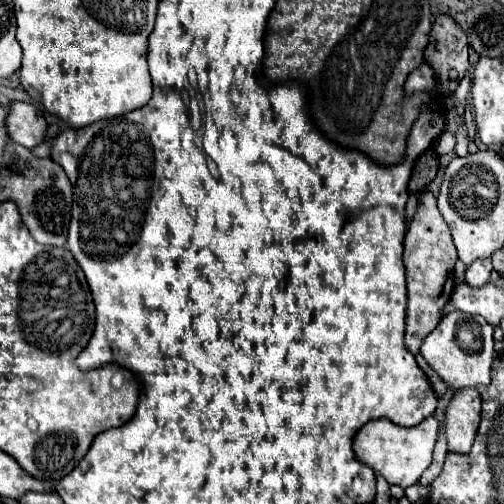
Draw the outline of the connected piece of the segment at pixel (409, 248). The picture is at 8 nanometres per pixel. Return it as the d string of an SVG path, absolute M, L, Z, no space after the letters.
M425 190L419 210L413 216L407 234L405 234L405 254L403 262L407 268L407 330L405 330L405 346L411 354L419 354L423 338L435 330L441 320L441 312L449 302L449 294L455 290L453 268L457 262L457 250L451 240L451 232L447 222L443 220L441 212L437 210L437 200L431 190Z

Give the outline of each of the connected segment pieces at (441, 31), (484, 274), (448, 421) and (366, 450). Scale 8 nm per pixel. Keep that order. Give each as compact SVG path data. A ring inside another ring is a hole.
M439 14L433 22L425 60L435 68L439 76L439 94L449 96L461 82L467 62L467 34L447 14Z
M477 260L465 270L465 282L473 288L479 288L489 282L491 276L491 260Z
M457 390L445 412L445 436L449 452L469 454L481 420L481 398L477 390Z
M431 414L427 416L421 424L405 428L405 426L395 426L391 420L371 420L367 422L353 440L353 450L355 456L361 464L369 466L375 474L383 476L389 484L397 484L401 488L413 486L419 482L421 474L427 470L431 464L431 454L433 446L437 440L439 432L439 420Z

